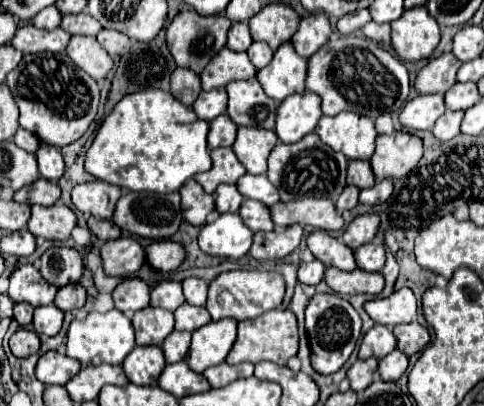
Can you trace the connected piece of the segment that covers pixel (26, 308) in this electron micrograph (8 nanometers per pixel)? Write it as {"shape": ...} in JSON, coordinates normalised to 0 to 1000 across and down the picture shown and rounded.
{"shape":[[[31,749],[31,788],[39,793],[39,803],[60,803],[68,788],[68,768],[72,754],[64,749]]]}

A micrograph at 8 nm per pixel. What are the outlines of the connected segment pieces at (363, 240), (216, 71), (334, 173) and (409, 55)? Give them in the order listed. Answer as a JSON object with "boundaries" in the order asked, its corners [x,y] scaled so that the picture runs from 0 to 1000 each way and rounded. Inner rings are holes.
{"boundaries":[[[[750,527],[750,532],[738,532],[721,557],[717,567],[709,571],[709,591],[713,601],[733,616],[742,611],[746,601],[758,601],[771,591],[771,581],[779,576],[779,562],[783,562],[783,532],[779,527]]],[[[461,118],[419,172],[415,207],[419,222],[465,217],[481,197],[514,197],[527,182],[531,172],[506,128],[481,128],[473,118]]],[[[643,325],[638,335],[622,340],[614,355],[576,350],[556,384],[552,433],[564,448],[564,458],[576,468],[585,498],[614,488],[643,488],[643,483],[680,488],[692,498],[705,468],[717,458],[713,424],[717,424],[717,389],[705,374],[684,369],[671,350],[659,345],[651,325]]],[[[878,15],[837,25],[837,34],[808,59],[812,123],[833,153],[862,153],[886,143],[907,108],[907,59],[882,34]]]]}

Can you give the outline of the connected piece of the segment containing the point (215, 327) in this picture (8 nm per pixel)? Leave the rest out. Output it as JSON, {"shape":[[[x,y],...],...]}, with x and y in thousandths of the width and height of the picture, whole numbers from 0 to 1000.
{"shape":[[[461,783],[452,793],[432,793],[399,818],[395,862],[386,872],[386,897],[403,916],[419,916],[432,901],[465,892],[481,842],[490,833],[490,793],[481,783]]]}

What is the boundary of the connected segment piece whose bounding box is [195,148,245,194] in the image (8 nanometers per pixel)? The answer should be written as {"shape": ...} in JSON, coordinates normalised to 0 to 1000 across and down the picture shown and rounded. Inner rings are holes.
{"shape":[[[477,365],[436,369],[436,394],[440,394],[440,414],[432,424],[415,424],[403,433],[403,443],[432,478],[440,478],[452,453],[486,453],[506,429],[506,409],[498,409],[498,399],[490,394]]]}

